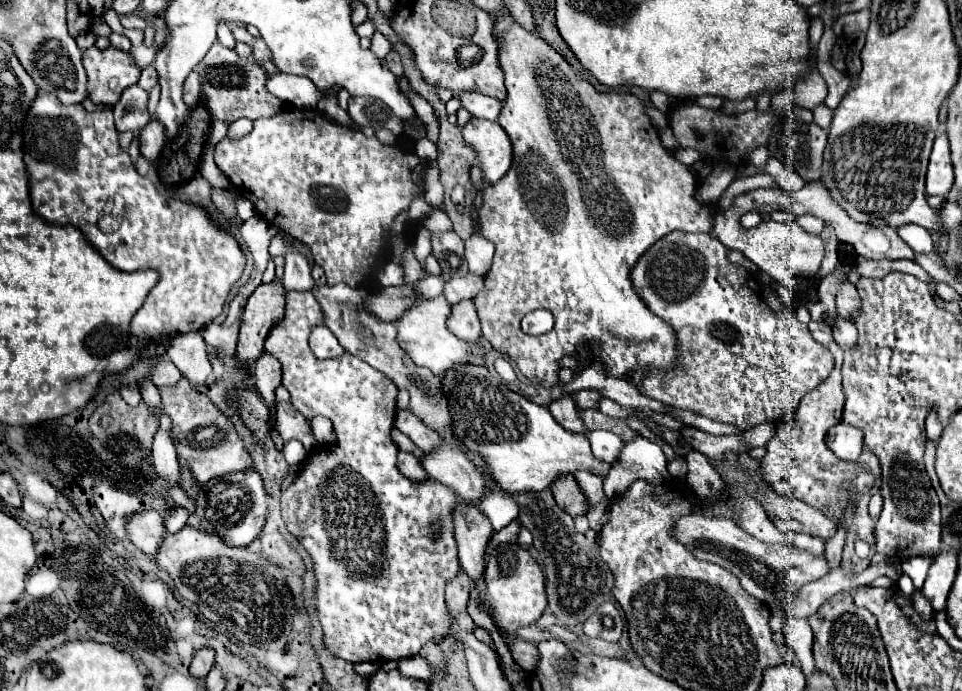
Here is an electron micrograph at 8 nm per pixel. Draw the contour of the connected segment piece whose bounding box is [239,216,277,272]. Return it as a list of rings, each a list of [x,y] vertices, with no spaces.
[[[253,216],[251,220],[247,220],[241,228],[239,228],[243,240],[247,242],[249,250],[253,252],[253,258],[255,258],[255,264],[259,268],[259,272],[265,270],[267,266],[267,260],[269,260],[269,242],[271,238],[277,234],[277,226],[273,226],[271,222],[259,218],[259,216]]]

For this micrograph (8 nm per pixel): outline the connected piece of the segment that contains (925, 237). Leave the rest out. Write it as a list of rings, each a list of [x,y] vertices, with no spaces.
[[[905,226],[897,232],[911,246],[913,252],[917,252],[917,254],[931,254],[933,252],[933,236],[925,228]]]

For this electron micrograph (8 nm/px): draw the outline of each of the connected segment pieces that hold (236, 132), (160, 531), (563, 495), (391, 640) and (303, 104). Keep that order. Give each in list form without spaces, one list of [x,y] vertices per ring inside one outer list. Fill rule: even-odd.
[[[247,118],[245,120],[237,120],[237,122],[233,122],[231,126],[229,126],[229,132],[227,132],[227,138],[231,138],[231,140],[239,140],[239,138],[243,138],[243,136],[247,136],[249,132],[251,132],[251,128],[253,128],[253,122],[249,122]]]
[[[155,510],[149,512],[139,512],[127,522],[127,532],[129,540],[143,550],[145,554],[157,554],[159,544],[167,536],[167,528],[163,522],[163,516]]]
[[[563,476],[561,480],[557,480],[553,486],[553,496],[555,496],[555,502],[567,512],[571,514],[573,518],[575,516],[581,516],[581,514],[587,514],[589,510],[589,500],[585,498],[581,486],[577,484],[577,480],[573,476]]]
[[[289,290],[285,318],[269,332],[265,350],[281,362],[283,386],[291,392],[291,404],[307,420],[315,416],[329,418],[337,434],[335,444],[323,446],[307,456],[307,462],[301,466],[293,486],[281,494],[283,520],[289,532],[309,550],[315,562],[317,612],[325,632],[325,646],[335,656],[357,664],[415,656],[421,646],[433,638],[433,634],[441,634],[441,630],[445,630],[445,636],[457,636],[463,642],[467,634],[459,630],[453,632],[453,622],[445,622],[445,586],[459,572],[457,542],[453,536],[453,510],[461,498],[471,502],[479,500],[477,508],[489,518],[495,534],[517,518],[517,504],[511,502],[511,498],[505,498],[505,494],[485,496],[489,492],[487,478],[463,454],[457,454],[457,450],[447,444],[443,444],[441,450],[421,458],[421,466],[429,476],[427,482],[413,482],[405,478],[397,468],[399,450],[391,440],[397,410],[393,406],[397,386],[383,373],[349,352],[339,358],[319,360],[309,348],[308,338],[313,327],[323,324],[323,312],[312,292]],[[433,520],[441,520],[439,540],[433,540],[429,534]]]
[[[269,74],[269,90],[283,102],[291,102],[297,108],[317,108],[323,92],[305,76],[291,74]]]

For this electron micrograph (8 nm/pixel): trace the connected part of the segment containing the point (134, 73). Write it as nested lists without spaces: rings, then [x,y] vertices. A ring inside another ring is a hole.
[[[91,46],[83,52],[83,66],[89,74],[89,94],[93,102],[115,104],[125,88],[137,84],[141,68],[129,52],[113,46],[99,50]]]

